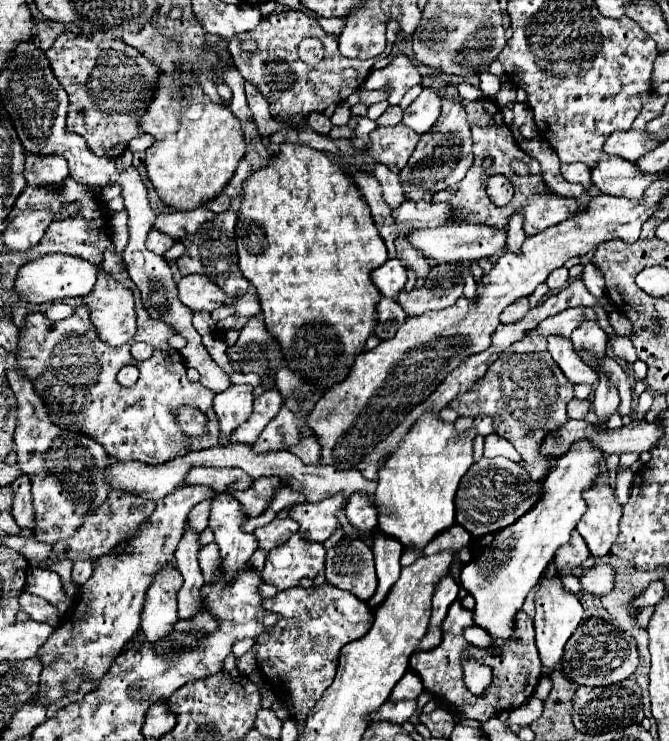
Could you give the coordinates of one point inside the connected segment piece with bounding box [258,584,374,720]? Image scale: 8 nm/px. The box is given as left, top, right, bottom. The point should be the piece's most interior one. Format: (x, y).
(299, 655)

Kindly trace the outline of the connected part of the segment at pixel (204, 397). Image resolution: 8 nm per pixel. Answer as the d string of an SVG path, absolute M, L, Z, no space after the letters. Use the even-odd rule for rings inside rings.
M138 288L134 292L134 300L138 334L132 342L142 340L154 346L154 354L146 362L138 362L130 356L130 344L110 348L98 342L96 330L90 322L90 310L86 306L78 306L74 316L60 322L52 322L40 312L26 316L26 330L20 332L16 354L20 370L34 384L36 394L46 402L48 416L56 426L82 432L98 440L106 448L108 456L120 462L138 460L146 464L162 464L190 450L216 446L220 440L220 422L212 408L214 392L200 382L190 382L186 378L186 366L180 352L168 346L168 338L174 334L174 330L146 314ZM126 364L134 364L140 370L140 378L132 388L124 388L116 382L118 370ZM182 404L196 406L210 418L210 432L204 438L188 438L178 430L174 410ZM90 406L92 418L88 414ZM66 410L72 410L72 414Z

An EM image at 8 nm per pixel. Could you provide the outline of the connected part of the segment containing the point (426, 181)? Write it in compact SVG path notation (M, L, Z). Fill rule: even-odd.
M442 100L442 114L438 122L432 126L430 132L426 132L420 138L408 164L400 170L404 198L412 202L424 198L430 200L438 190L444 190L460 182L470 166L472 166L472 138L470 138L470 128L466 124L466 112L458 102Z

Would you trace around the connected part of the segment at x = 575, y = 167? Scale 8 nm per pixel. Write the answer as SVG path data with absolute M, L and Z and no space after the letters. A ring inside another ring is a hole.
M578 162L574 164L562 164L562 176L568 180L568 182L580 182L586 190L590 190L594 184L592 184L592 178L590 178L590 168L588 166L582 166Z

